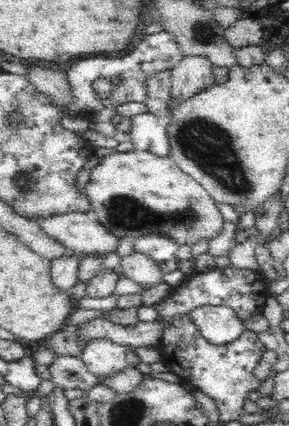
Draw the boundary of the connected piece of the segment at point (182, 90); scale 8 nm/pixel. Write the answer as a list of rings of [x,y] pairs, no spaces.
[[[183,56],[183,59],[170,69],[171,95],[169,95],[169,103],[173,103],[173,100],[187,99],[206,87],[212,86],[214,84],[213,71],[214,67],[209,58],[203,56]]]

